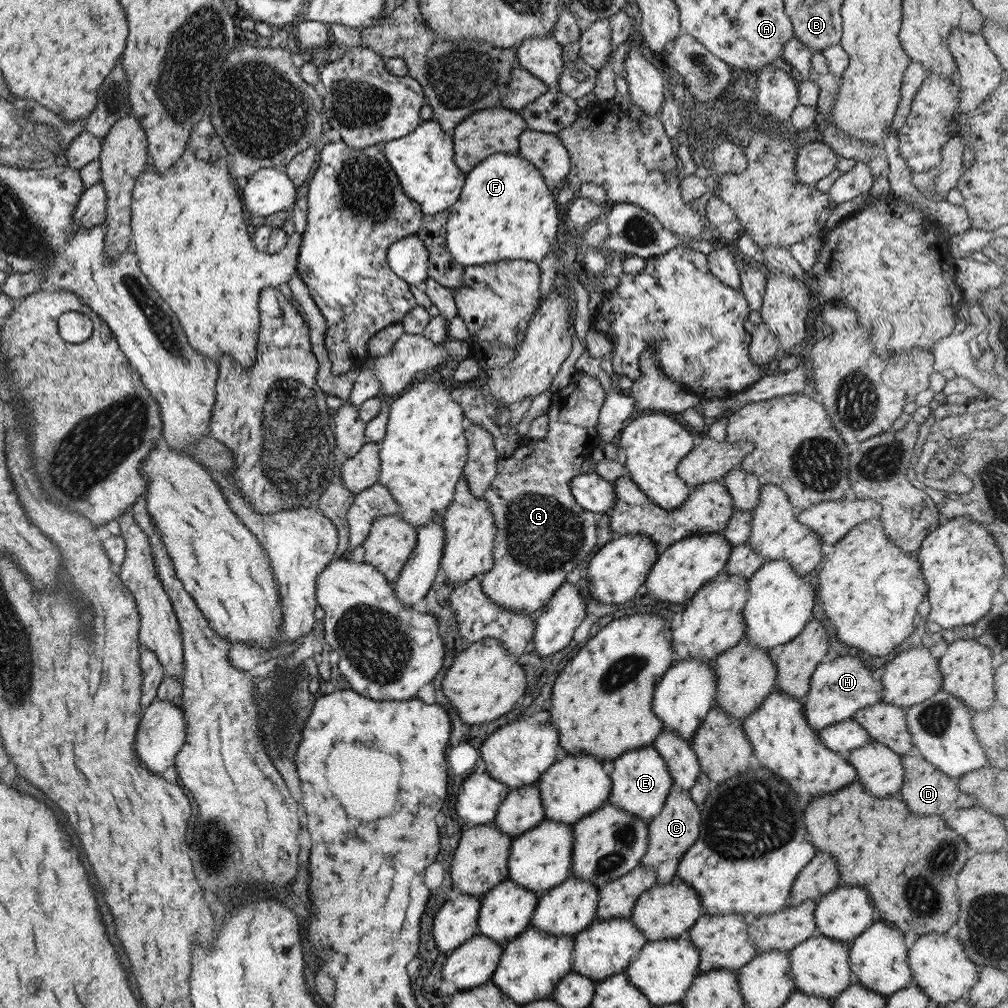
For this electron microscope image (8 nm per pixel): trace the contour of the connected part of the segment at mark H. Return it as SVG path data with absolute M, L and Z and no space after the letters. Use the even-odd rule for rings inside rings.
M849 654L837 656L829 662L820 662L812 672L808 692L802 698L803 718L809 728L818 732L837 722L851 719L860 708L878 703L882 692L880 676L884 667L881 665L873 670L865 666L863 660Z

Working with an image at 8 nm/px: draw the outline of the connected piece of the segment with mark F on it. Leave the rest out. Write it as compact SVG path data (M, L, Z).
M495 153L486 156L467 174L457 200L448 208L445 224L446 247L456 263L464 267L491 264L503 260L538 263L550 251L561 217L557 216L555 192L549 190L543 176L519 154Z

